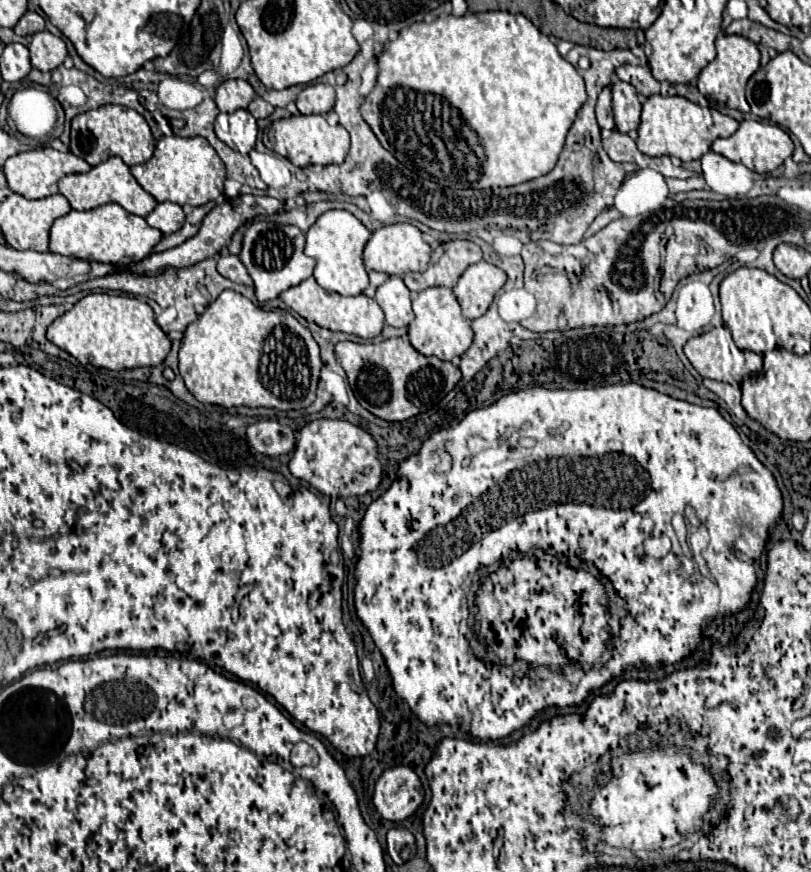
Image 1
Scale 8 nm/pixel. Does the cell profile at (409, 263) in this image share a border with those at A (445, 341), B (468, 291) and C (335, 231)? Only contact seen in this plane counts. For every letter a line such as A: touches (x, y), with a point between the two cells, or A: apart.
A: apart
B: apart
C: touches (363, 250)

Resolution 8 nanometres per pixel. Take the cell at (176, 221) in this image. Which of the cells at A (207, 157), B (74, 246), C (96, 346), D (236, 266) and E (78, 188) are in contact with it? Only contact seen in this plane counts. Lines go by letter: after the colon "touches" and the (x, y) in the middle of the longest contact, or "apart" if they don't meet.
A: touches (174, 202)
B: touches (153, 226)
C: apart
D: apart
E: touches (151, 210)

